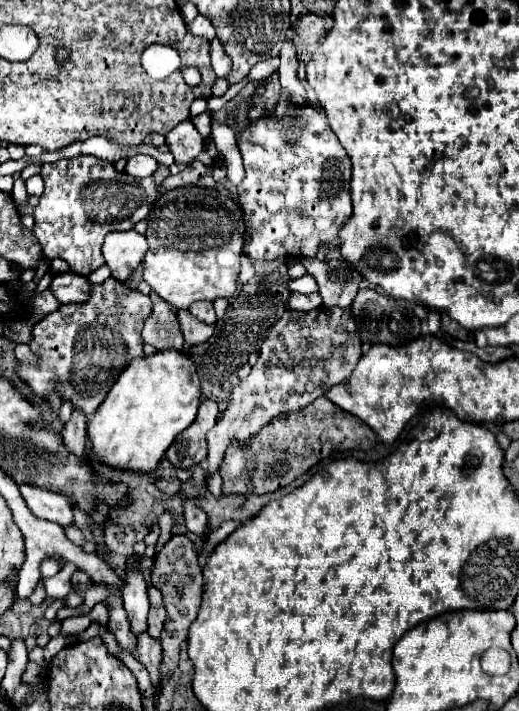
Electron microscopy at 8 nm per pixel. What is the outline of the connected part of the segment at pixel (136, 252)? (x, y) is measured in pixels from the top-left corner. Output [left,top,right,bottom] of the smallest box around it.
[102,229,146,281]

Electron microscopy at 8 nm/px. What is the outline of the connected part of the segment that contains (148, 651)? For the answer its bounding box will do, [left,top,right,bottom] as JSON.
[134,633,162,689]

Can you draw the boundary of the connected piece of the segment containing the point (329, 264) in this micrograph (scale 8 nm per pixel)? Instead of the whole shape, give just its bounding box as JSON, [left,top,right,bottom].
[302,257,362,307]

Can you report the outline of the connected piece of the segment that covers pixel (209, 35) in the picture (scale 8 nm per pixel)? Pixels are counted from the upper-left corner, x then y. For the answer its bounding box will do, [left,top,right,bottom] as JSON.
[188,15,216,41]

